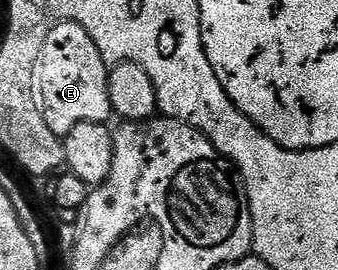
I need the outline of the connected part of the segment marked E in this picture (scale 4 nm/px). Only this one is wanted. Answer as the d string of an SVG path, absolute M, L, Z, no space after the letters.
M68 20L52 23L47 29L45 46L41 46L41 54L33 66L33 98L37 102L37 110L41 110L41 118L45 118L45 126L49 126L55 136L62 138L81 122L107 124L113 116L108 75L109 66L101 58L93 38L89 38L84 28Z

